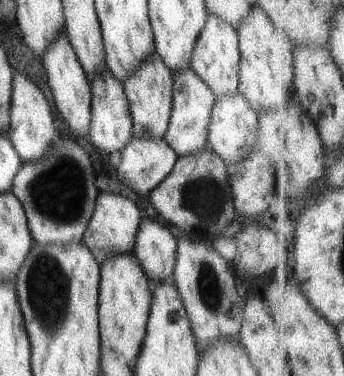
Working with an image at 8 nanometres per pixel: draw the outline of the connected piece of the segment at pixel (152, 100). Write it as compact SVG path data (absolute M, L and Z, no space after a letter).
M153 51L146 62L142 62L120 83L132 118L132 134L135 138L147 140L162 138L165 134L170 117L171 75L171 71L163 64L159 55Z

